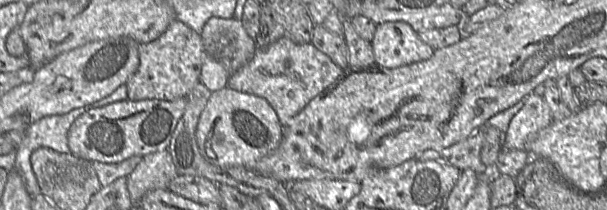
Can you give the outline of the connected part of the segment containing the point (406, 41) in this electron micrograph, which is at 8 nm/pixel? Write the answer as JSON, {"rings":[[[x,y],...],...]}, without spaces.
{"rings":[[[403,21],[377,24],[371,46],[375,63],[389,69],[427,60],[435,51]]]}

